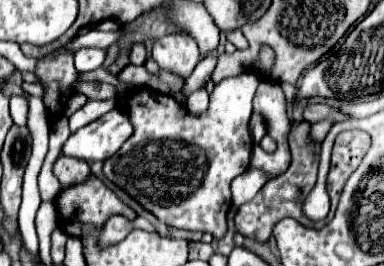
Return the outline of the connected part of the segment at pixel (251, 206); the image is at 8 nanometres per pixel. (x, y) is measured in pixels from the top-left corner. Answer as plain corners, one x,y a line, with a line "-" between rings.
299,122
299,124
291,126
289,148
293,154
293,162
285,174
267,182
267,186
263,186
263,190
259,190
259,194
251,202
243,204
237,210
237,214
235,214
235,232
237,234
253,236
257,242
265,242
271,236
271,228
275,226
273,222
279,222
285,216
295,218
295,220
299,216
303,216
301,206
317,182
317,164
319,164
319,160
317,160
319,146
311,146
311,142
307,142
307,126
309,126
309,122

